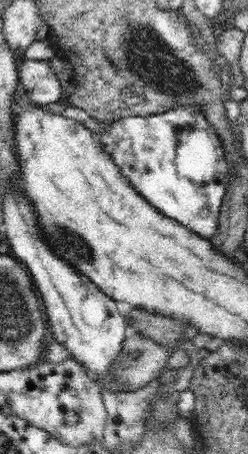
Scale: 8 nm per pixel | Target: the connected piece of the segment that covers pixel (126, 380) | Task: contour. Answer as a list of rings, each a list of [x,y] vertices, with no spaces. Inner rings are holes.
[[[134,325],[126,327],[126,337],[120,353],[112,363],[112,381],[122,391],[138,391],[148,387],[152,379],[162,375],[170,353],[166,347],[140,335]]]

